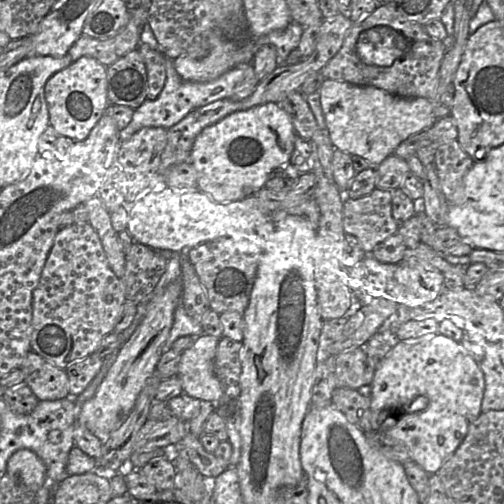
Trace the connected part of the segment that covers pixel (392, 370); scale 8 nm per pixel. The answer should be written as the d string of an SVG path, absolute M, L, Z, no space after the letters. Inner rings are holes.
M433 333L433 334L426 334L423 336L419 336L419 337L415 337L415 338L409 338L409 339L404 339L404 340L400 340L393 348L392 350L388 353L388 355L385 357L385 359L378 365L378 368L376 369L375 375L374 375L374 379L372 382L372 395L371 395L371 415L370 415L370 421L371 421L371 426L376 430L376 433L385 433L386 436L389 436L393 439L396 439L398 441L400 441L402 444L404 444L408 450L410 451L412 460L415 461L421 468L423 468L427 473L429 474L435 474L437 473L440 468L443 466L443 464L446 462L446 460L452 456L452 454L457 450L457 448L460 446L460 444L463 442L463 440L465 439L469 427L470 425L479 417L479 415L482 413L481 410L481 405L482 405L482 400L483 400L483 396L484 396L484 390L485 390L485 379L484 379L484 374L483 371L481 369L480 363L464 348L464 346L462 345L461 342L457 342L445 335L442 335L440 333ZM419 397L425 397L428 400L428 405L427 407L422 410L422 411L409 411L408 410L408 406L411 406ZM398 416L398 420L396 422L396 424L391 427L390 429L388 429L387 431L381 431L381 423L387 418L387 417L393 417Z

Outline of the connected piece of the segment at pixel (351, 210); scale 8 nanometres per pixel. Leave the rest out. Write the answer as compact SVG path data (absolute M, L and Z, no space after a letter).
M375 188L371 193L359 199L345 198L343 202L342 225L344 233L353 237L365 255L369 255L378 244L396 234L400 226L392 217L391 191Z

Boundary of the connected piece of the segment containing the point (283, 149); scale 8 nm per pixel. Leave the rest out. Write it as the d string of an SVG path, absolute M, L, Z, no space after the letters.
M268 102L231 113L203 129L185 162L196 171L198 191L216 203L228 204L256 197L268 174L289 163L297 138L287 113Z

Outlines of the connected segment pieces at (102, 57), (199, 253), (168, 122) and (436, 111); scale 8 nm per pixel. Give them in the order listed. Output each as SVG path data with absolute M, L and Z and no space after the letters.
M138 6L129 11L129 19L124 27L108 39L94 39L81 35L69 48L68 55L72 61L82 56L98 60L105 67L117 61L128 52L138 48L140 34L147 22L149 6Z
M255 232L205 241L189 251L189 260L207 291L210 309L219 314L226 311L245 312L263 253L264 249L259 247L259 236Z
M166 59L166 80L162 91L155 100L145 99L145 101L133 111L131 122L126 128L119 131L120 143L128 140L142 128L159 127L168 130L191 111L218 100L229 99L236 84L242 80L242 76L245 73L245 64L247 63L239 63L213 80L194 82L181 78L175 70L173 60Z
M332 79L323 81L319 94L326 129L335 150L360 156L372 168L392 155L408 137L427 130L451 112L450 107L435 104L429 99L403 98L373 86L358 86Z

